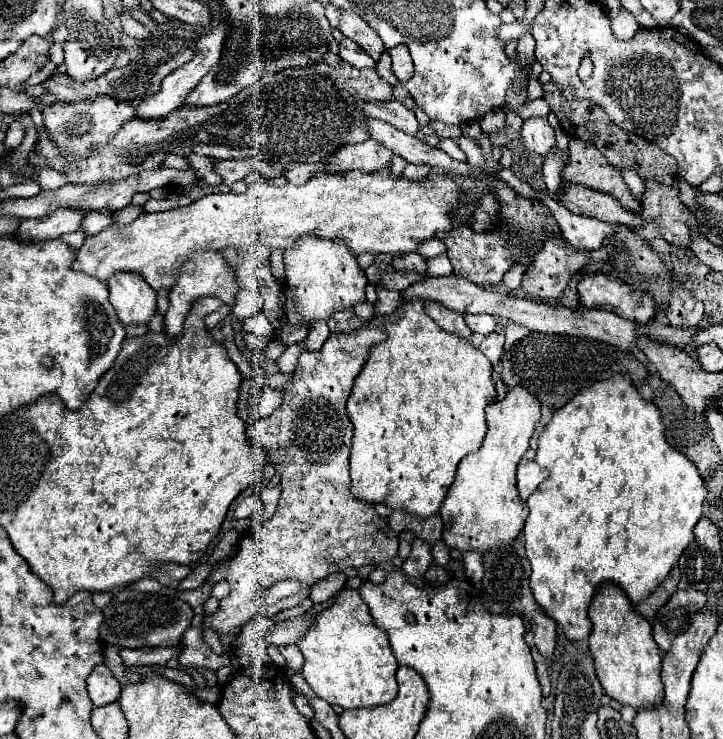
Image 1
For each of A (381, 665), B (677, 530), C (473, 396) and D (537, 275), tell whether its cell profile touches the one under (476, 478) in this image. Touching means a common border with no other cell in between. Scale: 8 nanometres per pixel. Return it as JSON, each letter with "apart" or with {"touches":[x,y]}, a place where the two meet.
{"A":"apart","B":{"touches":[526,517]},"C":{"touches":[468,453]},"D":"apart"}

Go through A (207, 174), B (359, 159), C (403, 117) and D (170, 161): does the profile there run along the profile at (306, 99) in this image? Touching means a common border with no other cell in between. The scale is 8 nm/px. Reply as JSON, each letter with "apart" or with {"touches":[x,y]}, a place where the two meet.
{"A":{"touches":[202,156]},"B":{"touches":[341,147]},"C":{"touches":[368,100]},"D":{"touches":[174,154]}}

